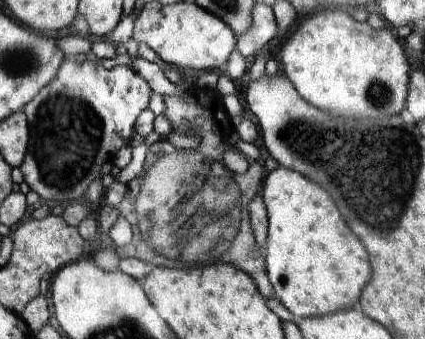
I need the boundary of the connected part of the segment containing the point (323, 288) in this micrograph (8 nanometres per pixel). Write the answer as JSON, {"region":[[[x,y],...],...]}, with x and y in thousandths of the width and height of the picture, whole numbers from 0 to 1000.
{"region":[[[654,490],[638,507],[624,504],[616,546],[612,569],[631,637],[619,761],[631,823],[659,894],[685,917],[694,938],[741,938],[833,906],[847,882],[852,853],[871,829],[875,788],[866,776],[861,735],[819,676],[776,575],[744,537],[668,490]]]}

